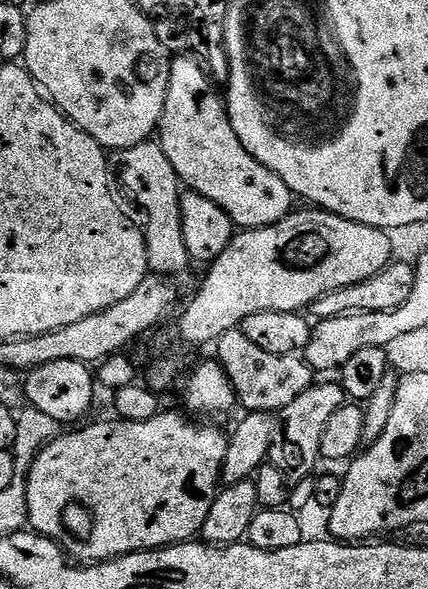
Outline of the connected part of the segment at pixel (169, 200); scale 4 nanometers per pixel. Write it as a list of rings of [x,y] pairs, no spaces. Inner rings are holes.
[[[148,140],[133,148],[118,151],[113,158],[117,178],[135,197],[135,202],[147,213],[145,237],[147,240],[147,265],[160,276],[183,274],[192,265],[189,248],[185,248],[185,232],[181,228],[181,183],[169,156],[160,148],[158,141]]]

